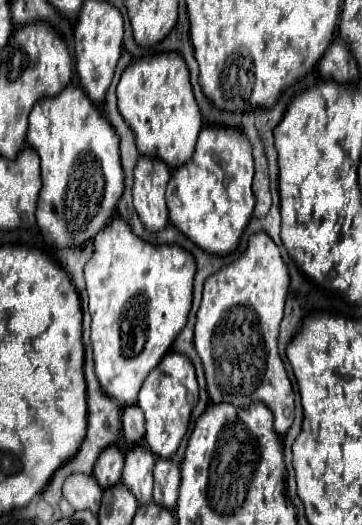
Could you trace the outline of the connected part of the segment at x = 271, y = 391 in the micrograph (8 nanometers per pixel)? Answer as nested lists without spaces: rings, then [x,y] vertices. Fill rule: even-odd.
[[[266,232],[252,234],[248,248],[238,260],[220,268],[204,284],[204,298],[196,316],[194,348],[204,364],[208,394],[212,402],[246,404],[246,400],[258,400],[274,414],[274,430],[282,436],[294,420],[294,390],[278,356],[278,328],[284,314],[284,302],[288,294],[288,270],[280,258],[280,250]]]

